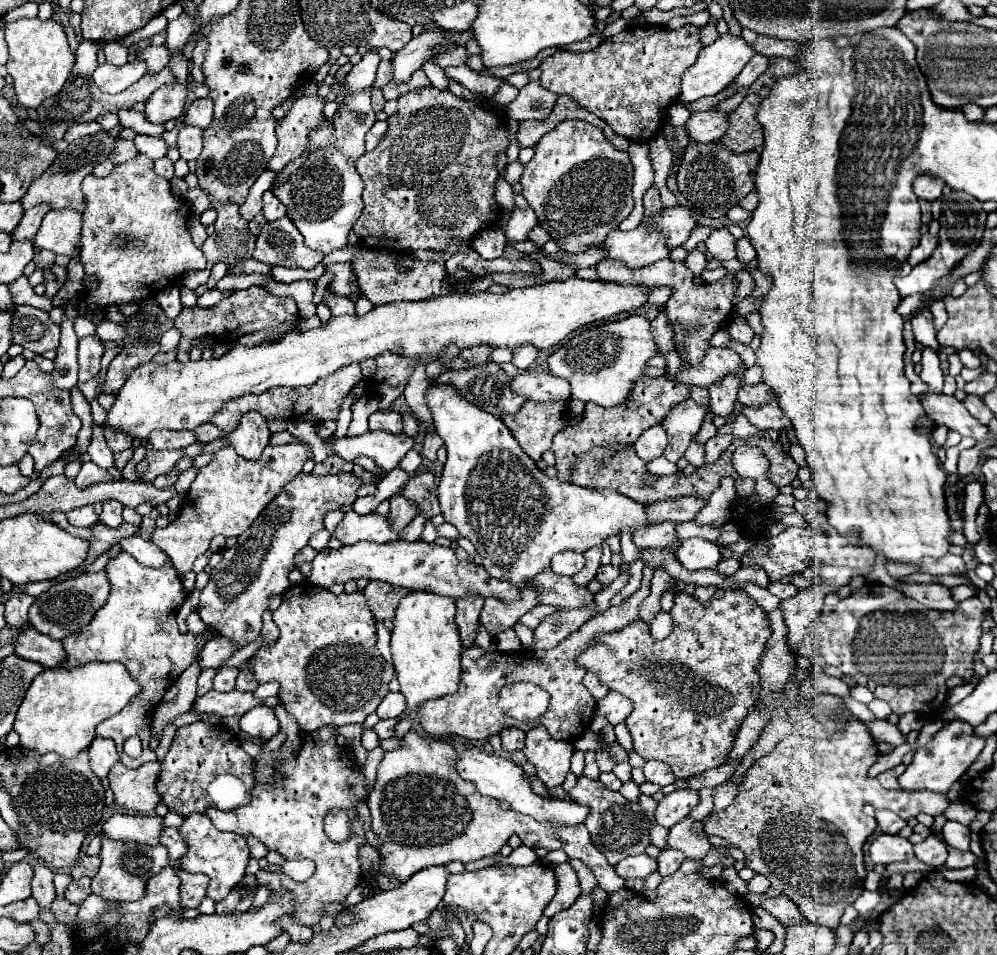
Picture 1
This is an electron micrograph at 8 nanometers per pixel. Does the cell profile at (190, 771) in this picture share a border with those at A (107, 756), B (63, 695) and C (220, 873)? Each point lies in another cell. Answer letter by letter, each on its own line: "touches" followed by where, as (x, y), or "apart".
A: apart
B: apart
C: touches (195, 812)

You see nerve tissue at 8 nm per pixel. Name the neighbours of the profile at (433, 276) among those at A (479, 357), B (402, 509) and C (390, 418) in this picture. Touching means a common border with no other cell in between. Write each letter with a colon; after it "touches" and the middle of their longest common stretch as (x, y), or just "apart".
A: apart
B: apart
C: apart

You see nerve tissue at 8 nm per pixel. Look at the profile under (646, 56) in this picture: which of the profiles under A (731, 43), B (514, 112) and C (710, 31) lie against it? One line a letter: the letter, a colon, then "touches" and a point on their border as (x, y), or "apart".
A: touches (686, 70)
B: touches (547, 89)
C: touches (699, 37)

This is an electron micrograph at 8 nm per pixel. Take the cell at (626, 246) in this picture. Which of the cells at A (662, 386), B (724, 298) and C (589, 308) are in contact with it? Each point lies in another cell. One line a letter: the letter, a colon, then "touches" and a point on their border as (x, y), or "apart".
A: apart
B: touches (635, 267)
C: apart

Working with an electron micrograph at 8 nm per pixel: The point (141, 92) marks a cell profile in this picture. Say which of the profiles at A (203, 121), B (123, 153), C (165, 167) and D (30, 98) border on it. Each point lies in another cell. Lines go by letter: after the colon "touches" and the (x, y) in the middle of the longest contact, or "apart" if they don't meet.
A: apart
B: apart
C: apart
D: touches (64, 84)

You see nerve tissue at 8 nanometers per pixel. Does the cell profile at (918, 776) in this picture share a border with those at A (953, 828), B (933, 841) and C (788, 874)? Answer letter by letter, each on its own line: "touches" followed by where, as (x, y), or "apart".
A: apart
B: apart
C: touches (924, 790)

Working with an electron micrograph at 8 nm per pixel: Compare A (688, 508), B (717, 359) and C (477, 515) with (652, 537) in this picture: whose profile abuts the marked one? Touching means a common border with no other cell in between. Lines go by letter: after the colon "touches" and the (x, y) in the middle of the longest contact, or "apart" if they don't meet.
A: touches (664, 521)
B: apart
C: touches (642, 528)

